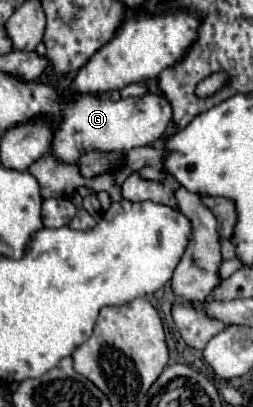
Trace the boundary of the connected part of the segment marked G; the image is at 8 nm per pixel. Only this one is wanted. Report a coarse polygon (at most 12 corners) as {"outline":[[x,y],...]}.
{"outline":[[159,94],[87,96],[63,112],[55,158],[83,148],[127,152],[163,136],[173,116]]}

